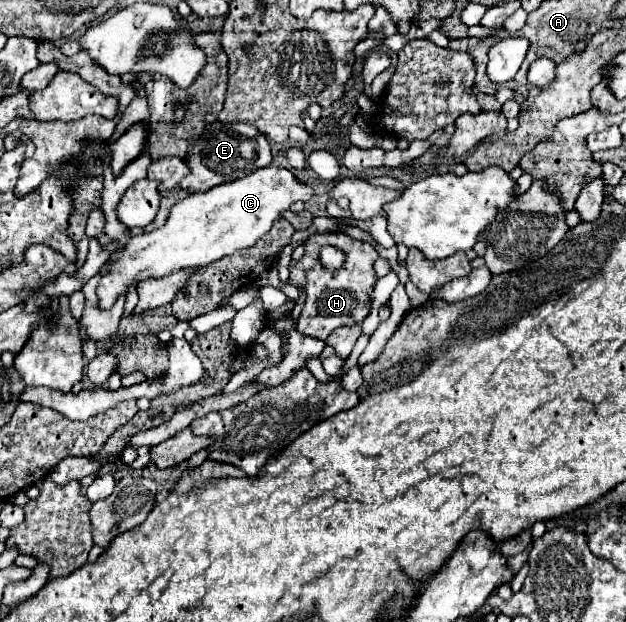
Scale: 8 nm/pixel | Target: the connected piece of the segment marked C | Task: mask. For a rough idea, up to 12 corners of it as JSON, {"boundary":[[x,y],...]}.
{"boundary":[[275,165],[191,193],[135,235],[97,287],[131,285],[253,247],[313,185]]}

